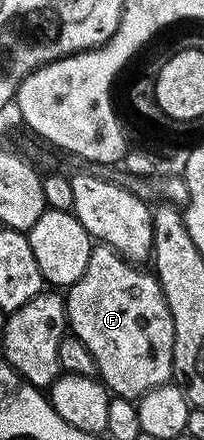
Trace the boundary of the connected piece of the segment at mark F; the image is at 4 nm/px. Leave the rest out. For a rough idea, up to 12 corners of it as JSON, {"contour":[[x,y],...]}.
{"contour":[[97,243],[64,294],[110,394],[173,376],[156,276]]}

